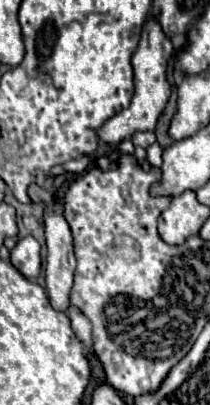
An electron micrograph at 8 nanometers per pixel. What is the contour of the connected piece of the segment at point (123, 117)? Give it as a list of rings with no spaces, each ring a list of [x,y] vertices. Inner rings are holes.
[[[150,17],[148,23],[142,29],[142,39],[140,45],[132,57],[132,67],[134,67],[134,97],[130,101],[130,105],[126,109],[122,109],[120,113],[116,113],[114,117],[110,117],[102,127],[96,129],[96,135],[110,143],[110,145],[118,145],[122,139],[130,139],[136,131],[154,131],[156,121],[160,117],[160,113],[166,107],[166,101],[172,93],[168,77],[166,77],[166,69],[168,69],[168,61],[174,53],[174,47],[170,43],[170,39],[166,39],[166,35],[162,33],[162,27]]]

